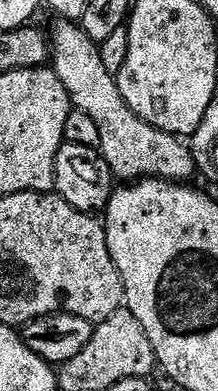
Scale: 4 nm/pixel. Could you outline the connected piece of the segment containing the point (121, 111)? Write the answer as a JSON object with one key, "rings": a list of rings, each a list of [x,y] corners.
{"rings":[[[59,19],[55,30],[50,30],[50,64],[65,83],[74,108],[85,111],[85,115],[97,123],[101,131],[99,152],[105,163],[109,163],[112,174],[120,182],[134,183],[144,177],[162,177],[165,181],[186,182],[187,177],[196,176],[195,156],[190,148],[173,133],[166,133],[141,119],[125,103],[119,90],[116,74],[109,71],[101,57],[99,45],[89,37],[82,24],[74,20]]]}

